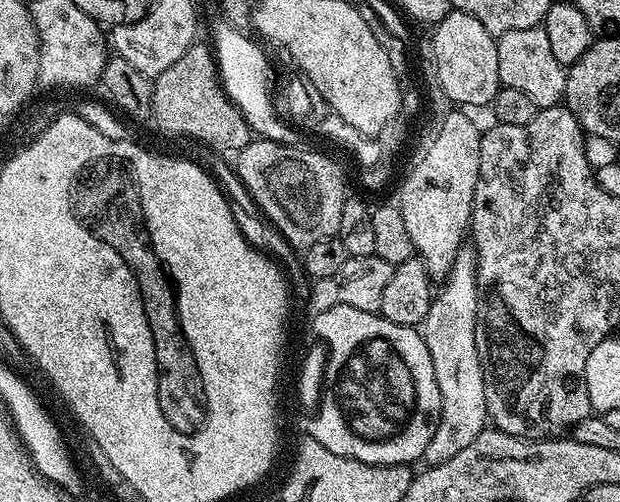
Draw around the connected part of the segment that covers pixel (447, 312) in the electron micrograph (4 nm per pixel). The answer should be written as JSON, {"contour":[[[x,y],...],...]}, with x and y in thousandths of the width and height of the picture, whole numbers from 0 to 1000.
{"contour":[[[748,488],[740,496],[731,532],[721,542],[713,562],[715,572],[700,586],[694,620],[679,647],[682,681],[692,691],[692,707],[698,715],[698,747],[705,747],[705,771],[711,771],[711,835],[705,843],[705,859],[698,875],[692,875],[687,916],[706,922],[718,914],[731,914],[737,898],[750,898],[779,855],[787,853],[789,833],[782,803],[782,763],[776,739],[776,715],[769,707],[768,683],[768,620],[773,616],[773,582],[768,572],[768,508],[765,494]]]}

